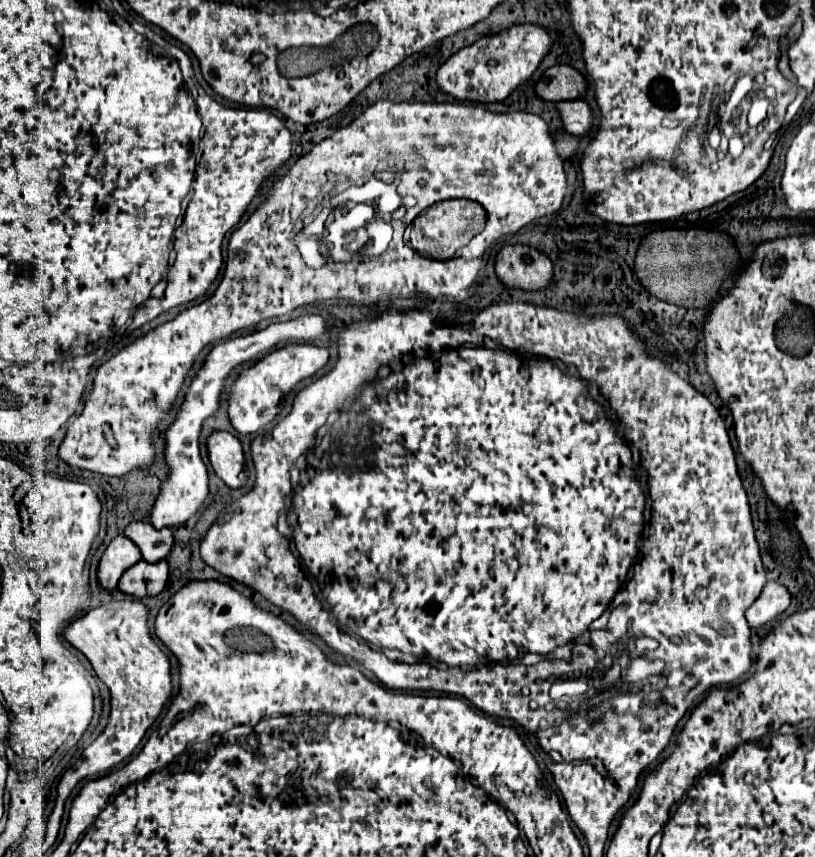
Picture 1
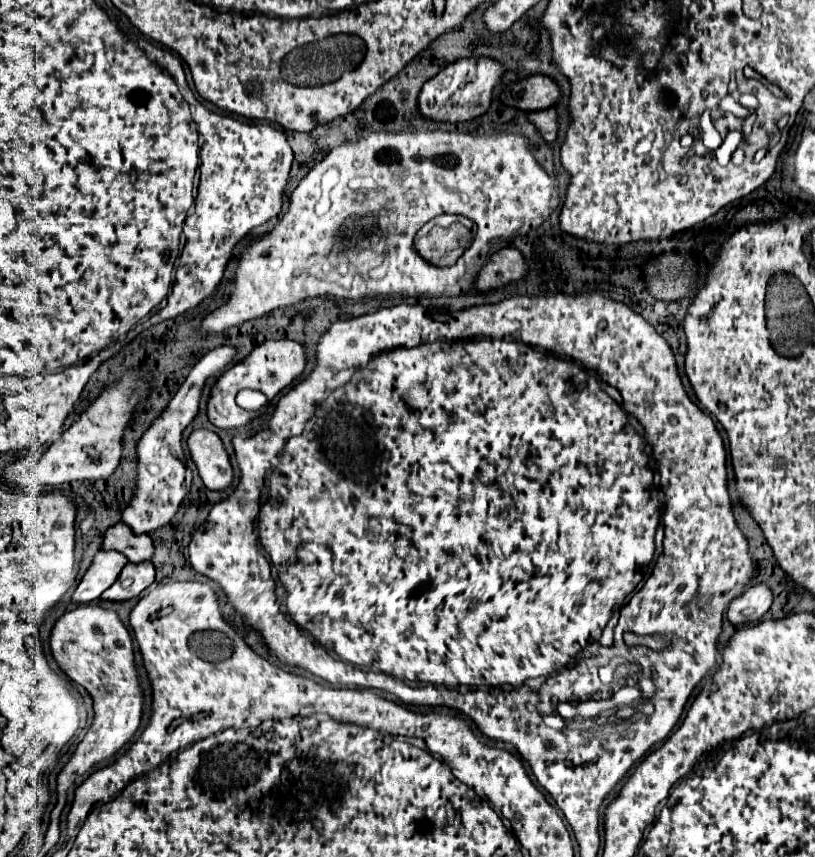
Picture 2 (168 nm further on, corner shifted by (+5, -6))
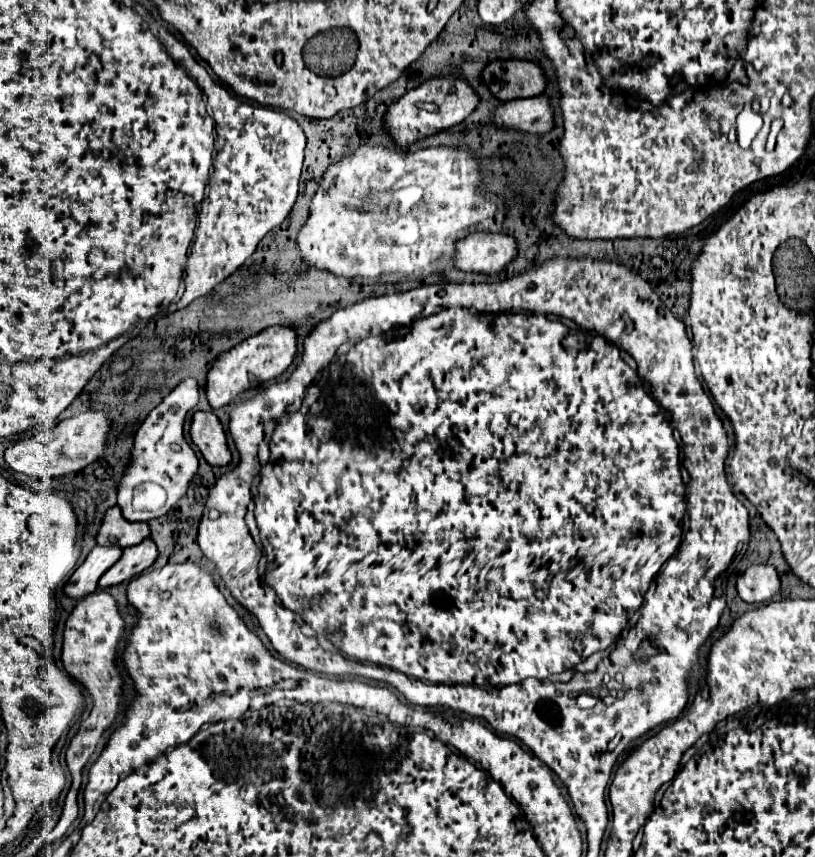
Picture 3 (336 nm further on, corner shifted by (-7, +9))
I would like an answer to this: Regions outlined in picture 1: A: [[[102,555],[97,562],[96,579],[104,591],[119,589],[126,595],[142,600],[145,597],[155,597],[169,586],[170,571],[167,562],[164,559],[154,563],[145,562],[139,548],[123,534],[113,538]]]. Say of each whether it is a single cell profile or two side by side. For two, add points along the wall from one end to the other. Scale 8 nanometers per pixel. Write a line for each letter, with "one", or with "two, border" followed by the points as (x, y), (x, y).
A: two, border (141, 559), (133, 563), (120, 576), (116, 585), (117, 588)

